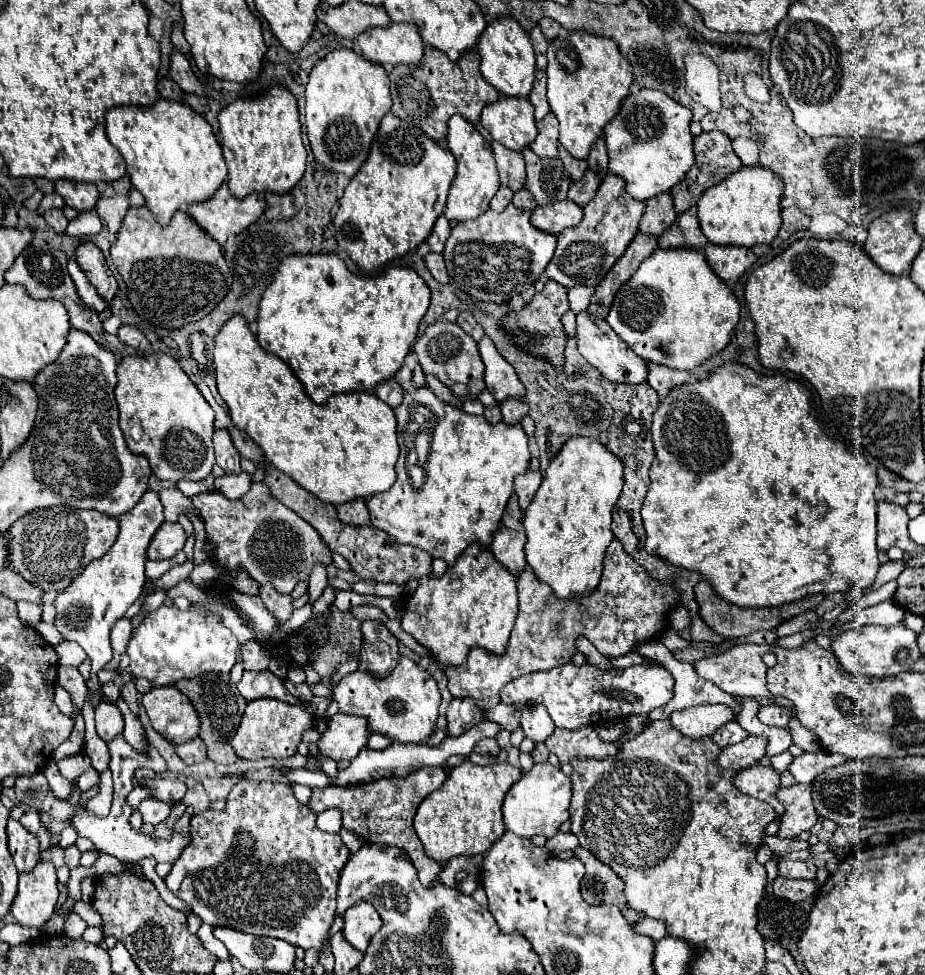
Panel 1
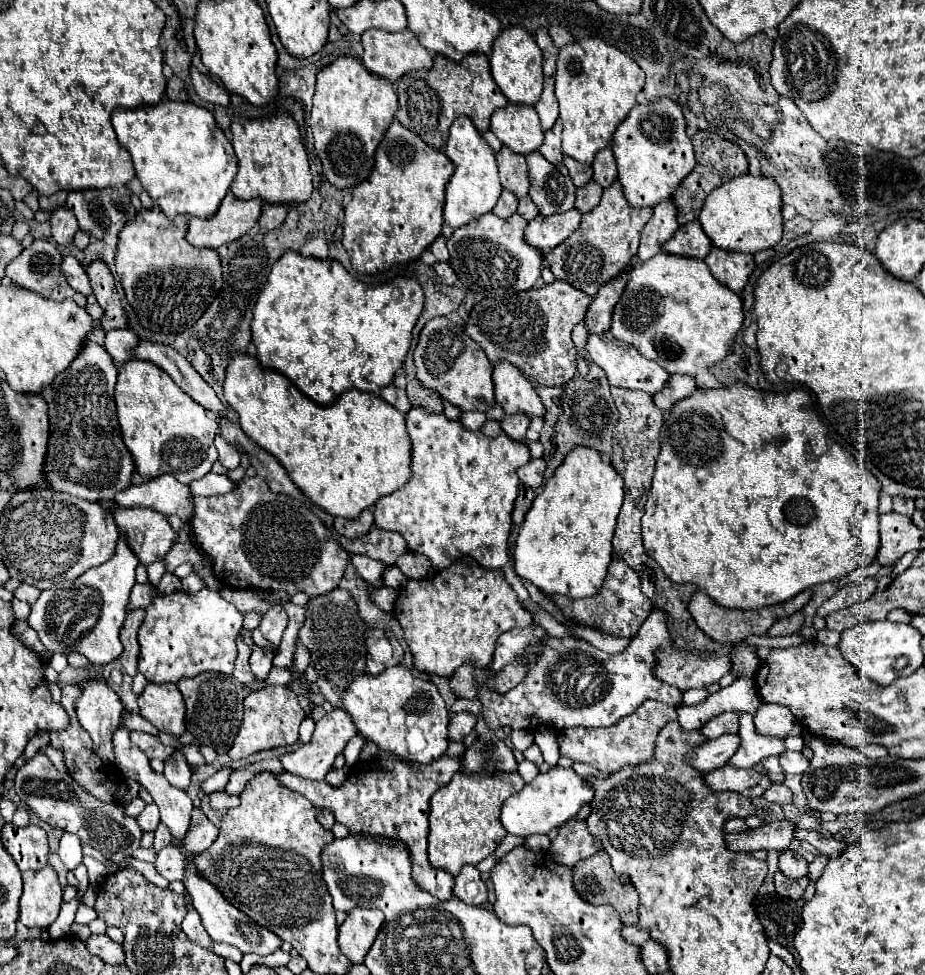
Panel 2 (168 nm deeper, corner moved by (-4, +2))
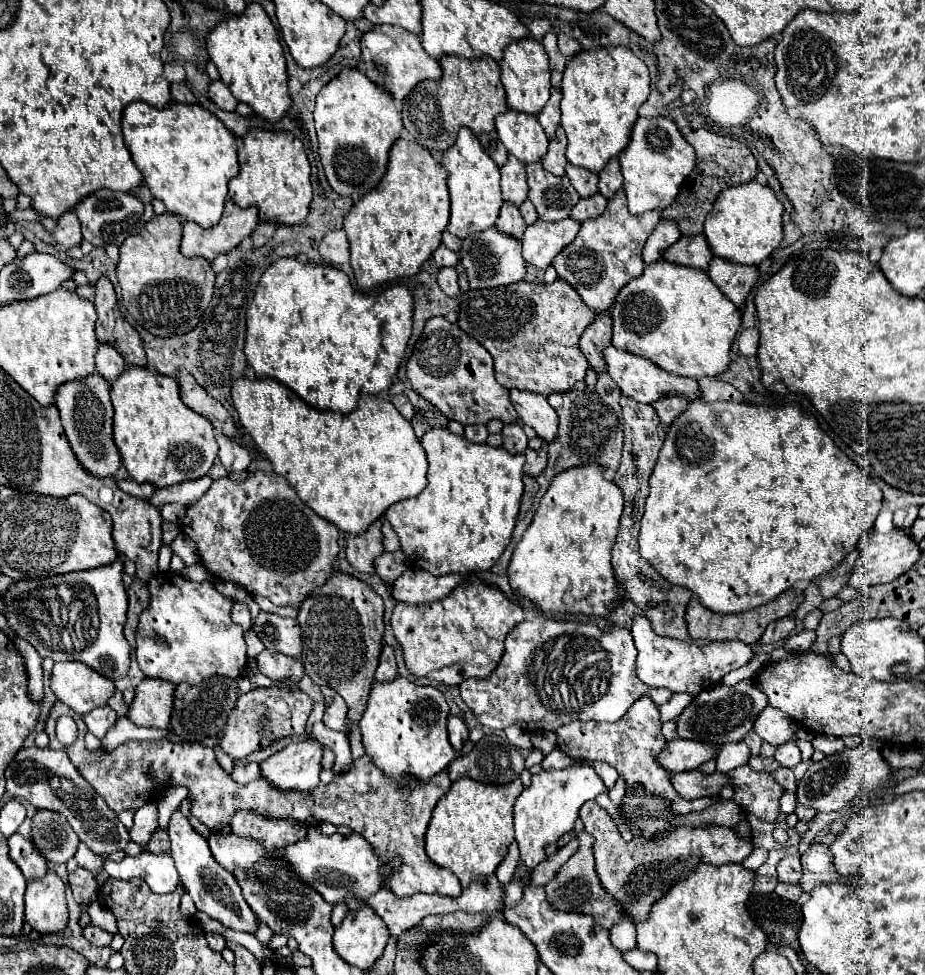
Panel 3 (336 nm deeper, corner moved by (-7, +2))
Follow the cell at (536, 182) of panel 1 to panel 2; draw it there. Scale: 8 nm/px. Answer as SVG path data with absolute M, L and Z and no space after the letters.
M537 151L527 155L529 165L529 197L539 207L541 215L561 213L573 207L575 201L575 185L569 179L567 167L551 165Z

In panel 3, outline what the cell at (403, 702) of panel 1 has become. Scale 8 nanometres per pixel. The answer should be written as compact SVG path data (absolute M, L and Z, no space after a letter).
M396 677L394 681L384 681L384 683L374 683L368 699L368 707L364 711L364 717L360 719L360 733L362 733L362 743L376 767L384 771L394 783L402 783L404 779L418 779L418 781L428 781L436 773L444 771L448 763L454 759L454 749L448 741L448 731L446 731L446 719L448 719L448 703L444 695L430 685L416 685L404 677Z

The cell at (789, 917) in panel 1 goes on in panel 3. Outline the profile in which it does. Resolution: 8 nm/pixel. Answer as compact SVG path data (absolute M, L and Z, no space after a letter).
M776 893L752 895L748 899L748 913L766 931L766 939L772 945L792 947L800 955L798 931L802 925L802 911L798 903L780 899Z

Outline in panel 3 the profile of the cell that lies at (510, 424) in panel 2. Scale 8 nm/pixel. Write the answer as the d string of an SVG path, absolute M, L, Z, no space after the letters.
M510 423L510 425L504 425L502 429L502 439L504 439L504 449L512 455L518 455L518 453L524 453L526 447L528 447L528 439L526 439L526 433L522 431L522 427L518 423Z

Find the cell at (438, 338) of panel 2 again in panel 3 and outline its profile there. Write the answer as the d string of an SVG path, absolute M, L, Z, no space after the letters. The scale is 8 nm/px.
M432 317L424 325L406 363L406 377L420 397L432 403L446 419L458 421L460 425L486 425L492 419L500 419L502 423L518 421L508 399L508 389L494 379L494 363L488 351L444 317Z

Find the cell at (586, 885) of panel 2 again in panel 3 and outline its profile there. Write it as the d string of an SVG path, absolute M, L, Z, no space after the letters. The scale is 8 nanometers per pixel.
M586 831L580 833L580 847L578 847L578 851L556 871L556 877L550 883L544 885L544 891L546 891L546 899L548 899L548 903L552 907L556 907L560 911L572 911L572 913L590 915L604 929L610 929L614 923L622 921L620 905L616 903L616 899L610 899L610 895L600 885L600 879L598 879L596 869L594 869L592 839L590 839L590 835Z

